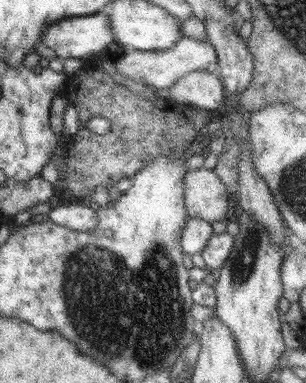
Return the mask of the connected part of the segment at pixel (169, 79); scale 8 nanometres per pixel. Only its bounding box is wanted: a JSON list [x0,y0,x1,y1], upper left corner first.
[112,34,217,89]

